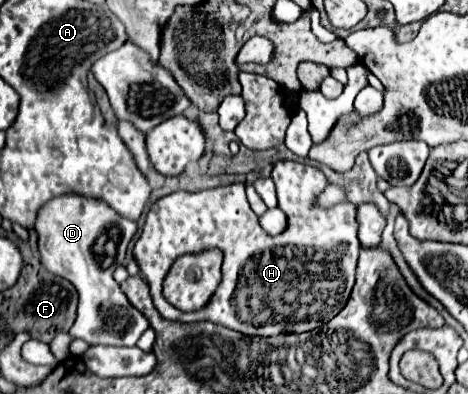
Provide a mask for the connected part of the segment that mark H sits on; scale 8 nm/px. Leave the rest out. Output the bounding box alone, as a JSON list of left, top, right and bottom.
[133,159,361,337]

